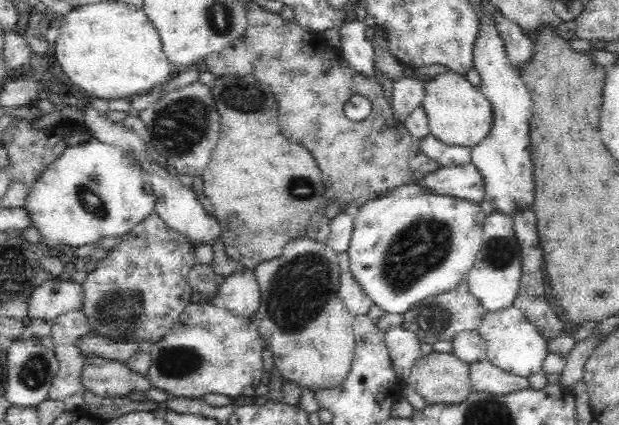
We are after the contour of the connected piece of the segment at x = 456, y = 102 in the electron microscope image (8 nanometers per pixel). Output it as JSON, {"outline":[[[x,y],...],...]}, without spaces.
{"outline":[[[447,72],[424,82],[426,95],[421,106],[427,115],[430,134],[448,146],[463,146],[475,149],[491,132],[493,109],[482,91],[473,87],[465,75]]]}

